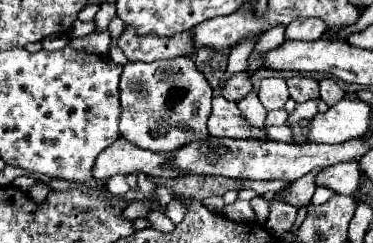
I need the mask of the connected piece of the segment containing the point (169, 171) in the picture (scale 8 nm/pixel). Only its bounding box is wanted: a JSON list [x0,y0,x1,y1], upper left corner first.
[92,139,184,181]

